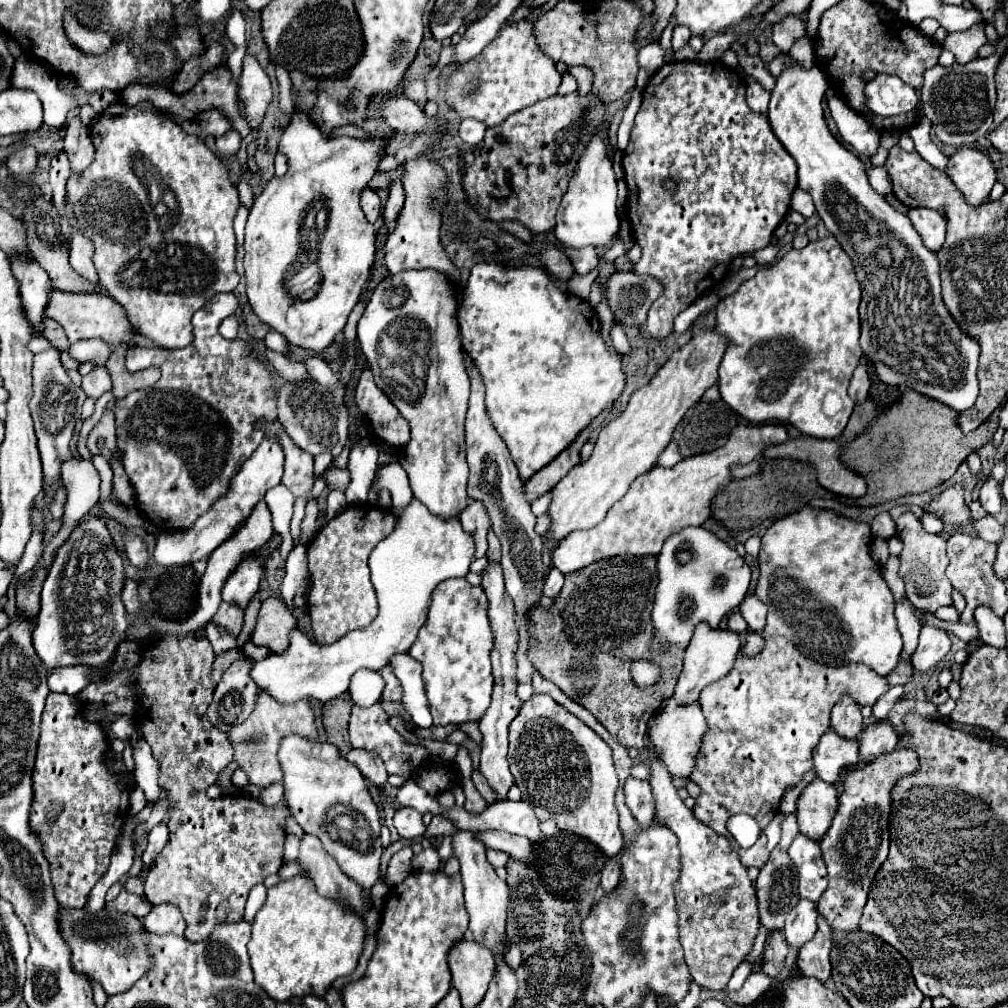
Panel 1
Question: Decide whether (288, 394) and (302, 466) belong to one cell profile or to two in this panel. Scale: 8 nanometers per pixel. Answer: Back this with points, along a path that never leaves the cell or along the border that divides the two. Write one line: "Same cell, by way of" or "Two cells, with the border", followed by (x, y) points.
Two cells, with the border (277, 421), (282, 424), (287, 435), (304, 452), (314, 456)

